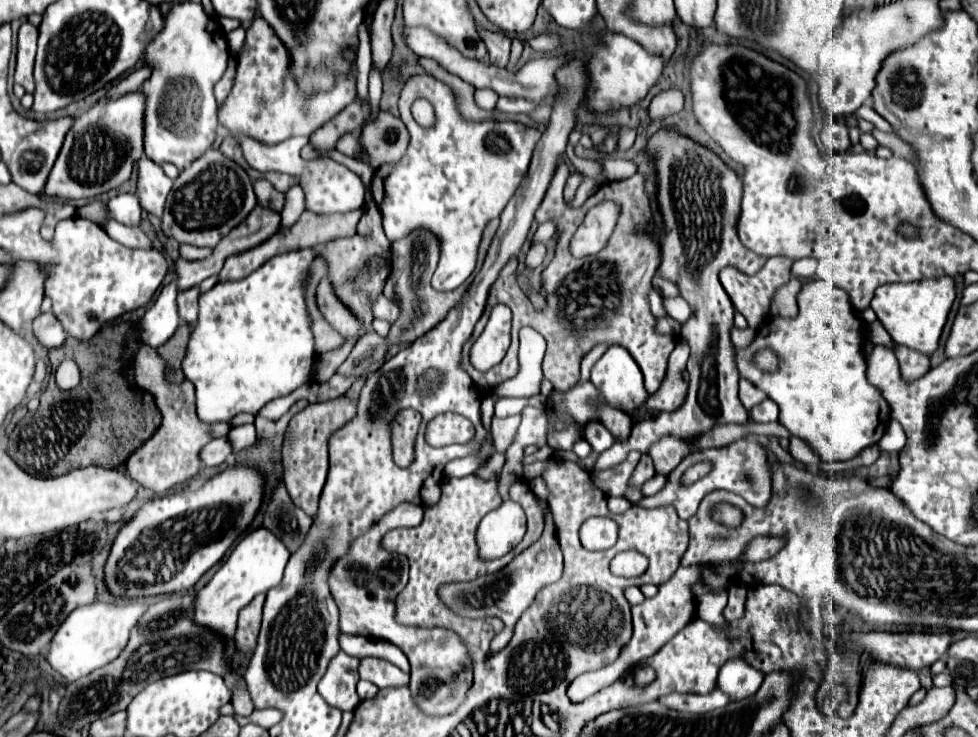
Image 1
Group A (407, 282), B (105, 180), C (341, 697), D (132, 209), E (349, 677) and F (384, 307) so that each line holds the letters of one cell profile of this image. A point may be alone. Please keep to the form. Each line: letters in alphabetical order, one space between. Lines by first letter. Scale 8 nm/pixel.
A
B
C E
D
F

